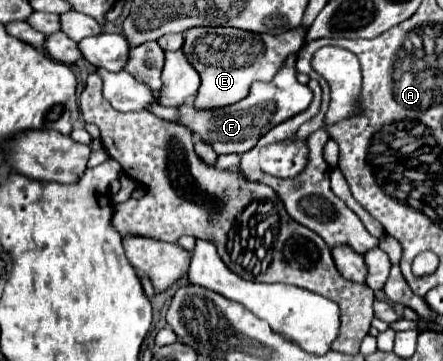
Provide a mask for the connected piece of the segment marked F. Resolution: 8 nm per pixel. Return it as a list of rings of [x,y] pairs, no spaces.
[[[290,55],[290,59],[286,59],[286,63],[280,67],[278,75],[270,83],[254,83],[250,87],[248,97],[230,107],[218,107],[214,111],[198,111],[188,103],[180,105],[176,123],[190,129],[200,141],[212,145],[212,149],[218,151],[218,155],[228,155],[228,153],[242,155],[250,151],[252,147],[256,147],[256,141],[262,135],[266,135],[272,127],[294,117],[296,113],[302,113],[310,105],[312,91],[306,85],[298,83],[294,63],[296,63],[296,55]]]

